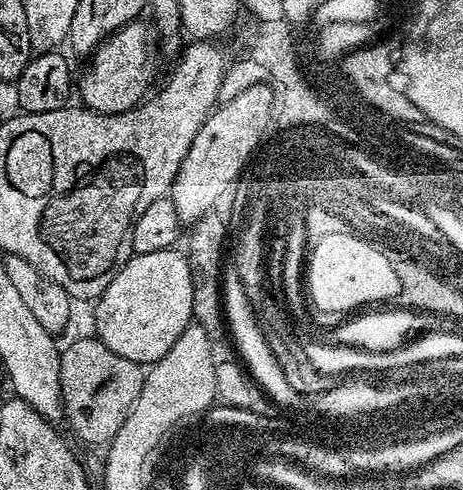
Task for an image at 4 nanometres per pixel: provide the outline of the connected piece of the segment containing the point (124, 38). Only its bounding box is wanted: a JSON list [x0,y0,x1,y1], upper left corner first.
[77,18,156,114]

